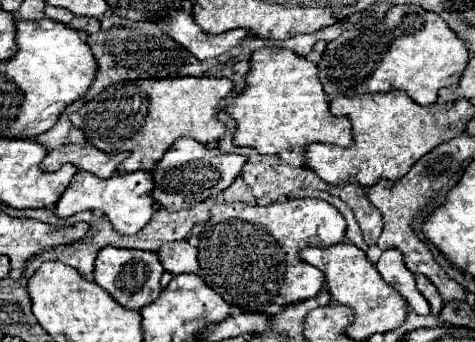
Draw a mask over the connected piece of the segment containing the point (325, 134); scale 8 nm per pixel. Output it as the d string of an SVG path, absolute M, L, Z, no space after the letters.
M257 49L251 57L245 85L243 93L227 105L227 111L237 121L235 145L253 147L263 155L279 155L281 151L305 149L311 143L333 143L339 147L353 143L349 117L331 113L329 97L319 81L319 67L291 49Z

